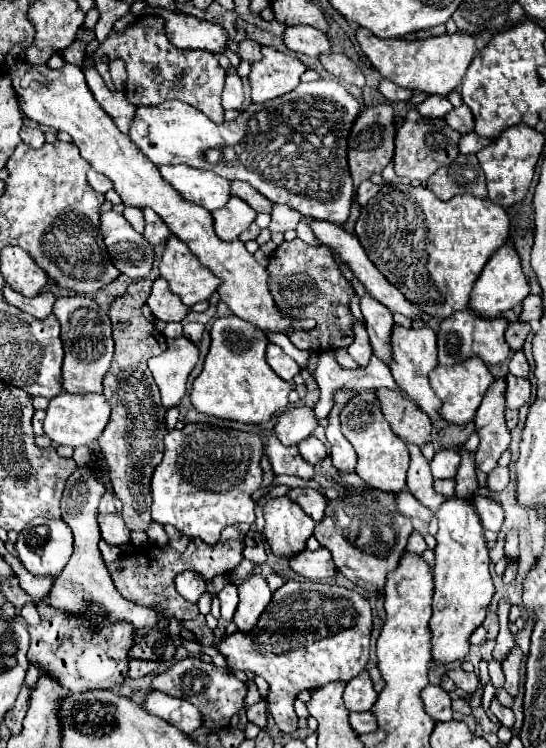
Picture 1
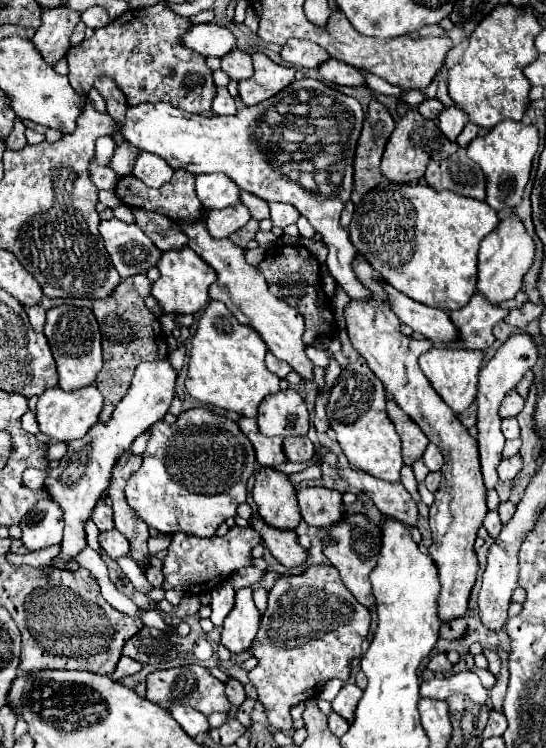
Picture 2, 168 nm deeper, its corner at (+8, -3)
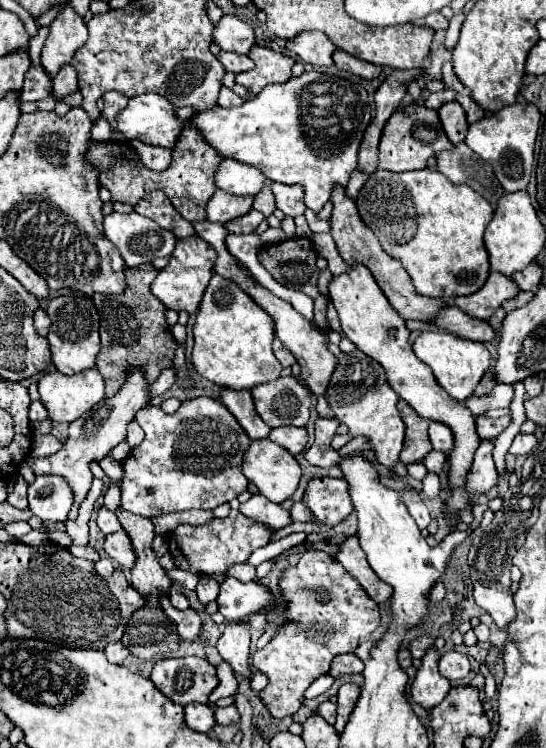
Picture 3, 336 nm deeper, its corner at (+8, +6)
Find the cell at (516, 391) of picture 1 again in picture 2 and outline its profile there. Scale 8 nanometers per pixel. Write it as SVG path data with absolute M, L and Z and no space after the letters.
M512 390L502 400L502 406L498 408L498 414L500 414L500 418L512 418L522 410L522 406L524 406L524 398L516 390Z

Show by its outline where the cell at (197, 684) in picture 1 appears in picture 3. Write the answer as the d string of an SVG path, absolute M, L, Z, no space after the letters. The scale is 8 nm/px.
M200 657L160 659L156 661L150 679L164 697L182 707L194 701L208 703L208 695L220 683L216 669Z

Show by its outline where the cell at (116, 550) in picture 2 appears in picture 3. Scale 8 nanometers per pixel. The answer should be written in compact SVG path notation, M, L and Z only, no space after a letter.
M124 529L106 535L104 551L106 551L108 557L112 557L122 569L132 569L136 557L134 557L134 551L132 551L132 545L130 545L130 539L128 539L128 535L126 535Z

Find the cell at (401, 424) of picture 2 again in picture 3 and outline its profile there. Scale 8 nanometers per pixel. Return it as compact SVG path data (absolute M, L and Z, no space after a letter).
M398 401L398 411L402 421L406 423L406 437L404 437L404 449L400 453L402 463L420 463L430 451L432 445L428 441L428 423L406 405L406 401Z

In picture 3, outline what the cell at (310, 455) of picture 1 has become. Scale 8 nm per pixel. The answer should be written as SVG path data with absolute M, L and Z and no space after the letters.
M276 427L270 431L270 441L286 447L292 455L298 455L306 449L308 445L308 433L306 429L302 427Z

